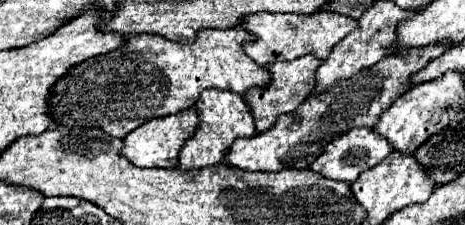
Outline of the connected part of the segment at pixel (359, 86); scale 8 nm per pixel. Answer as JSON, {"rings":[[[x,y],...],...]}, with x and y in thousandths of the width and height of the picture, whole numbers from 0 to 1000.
{"rings":[[[927,196],[923,213],[880,213],[871,249],[824,249],[802,302],[785,302],[755,338],[751,356],[733,356],[733,373],[716,382],[716,400],[690,427],[665,427],[643,480],[639,507],[613,507],[596,533],[596,551],[544,613],[514,613],[492,684],[484,684],[480,729],[505,738],[518,756],[570,756],[570,764],[600,764],[609,747],[639,747],[656,756],[690,676],[699,640],[738,604],[763,560],[806,560],[815,516],[862,427],[880,400],[880,338],[897,329],[914,284],[931,258],[948,249],[966,222],[966,196]]]}

